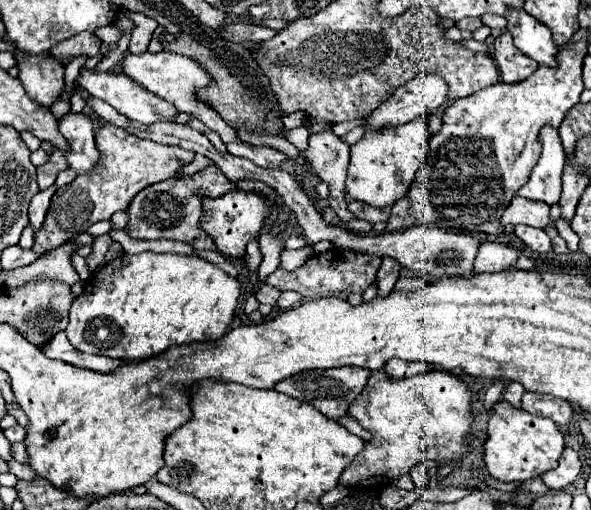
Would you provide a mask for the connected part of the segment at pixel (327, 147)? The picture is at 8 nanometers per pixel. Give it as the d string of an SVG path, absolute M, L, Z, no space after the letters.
M332 131L310 135L308 149L302 153L304 161L310 165L310 169L330 185L330 197L328 203L336 211L342 223L350 223L356 217L348 213L346 201L344 201L344 181L346 181L346 167L350 161L350 145L344 143L338 135Z

